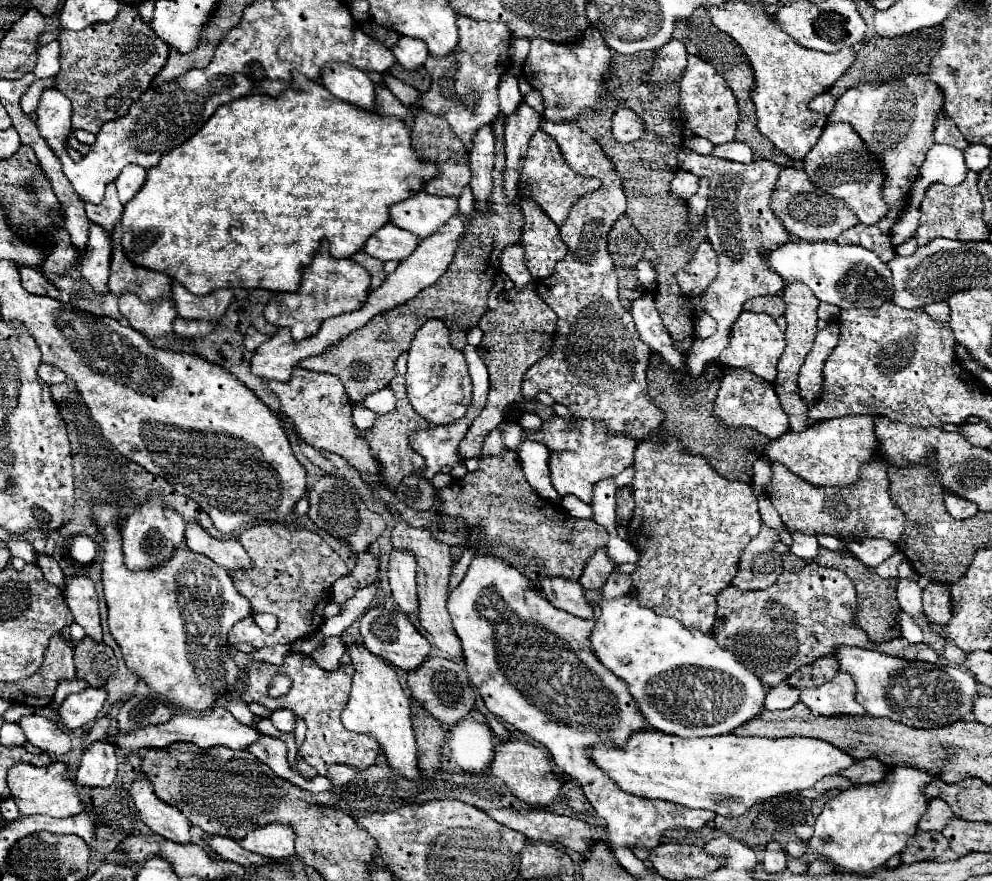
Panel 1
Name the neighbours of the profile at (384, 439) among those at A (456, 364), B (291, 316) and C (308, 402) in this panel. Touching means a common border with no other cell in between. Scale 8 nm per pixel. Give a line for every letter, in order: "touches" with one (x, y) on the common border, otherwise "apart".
A: touches (412, 405)
B: apart
C: touches (372, 456)

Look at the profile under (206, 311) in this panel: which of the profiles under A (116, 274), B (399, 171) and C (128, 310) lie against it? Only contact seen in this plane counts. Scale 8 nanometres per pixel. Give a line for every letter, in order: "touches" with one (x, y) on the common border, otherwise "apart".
A: touches (171, 291)
B: touches (196, 295)
C: touches (175, 308)

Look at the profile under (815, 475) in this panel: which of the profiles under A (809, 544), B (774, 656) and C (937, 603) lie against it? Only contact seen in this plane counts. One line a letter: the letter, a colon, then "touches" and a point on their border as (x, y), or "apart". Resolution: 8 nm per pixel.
A: apart
B: apart
C: apart

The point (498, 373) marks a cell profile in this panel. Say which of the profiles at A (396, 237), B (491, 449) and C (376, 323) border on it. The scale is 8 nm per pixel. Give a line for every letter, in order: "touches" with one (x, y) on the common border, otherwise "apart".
A: apart
B: touches (485, 438)
C: touches (480, 317)

